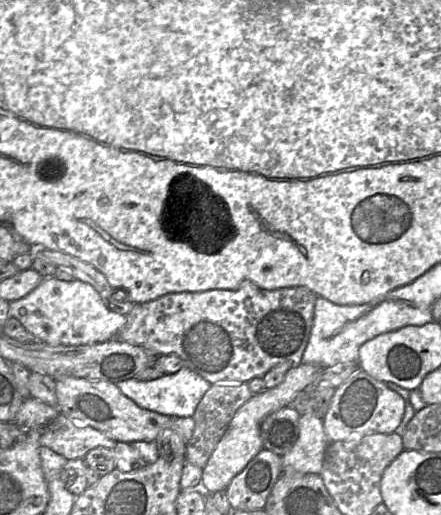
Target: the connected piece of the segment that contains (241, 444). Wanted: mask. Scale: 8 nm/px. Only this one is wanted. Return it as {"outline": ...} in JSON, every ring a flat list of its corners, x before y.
{"outline":[[304,363,299,364,297,367,289,368,279,385,254,394,237,410,227,431,203,468,201,486,206,494,213,494,223,489,226,490,231,480,263,449,259,432,259,425,262,419,281,408,290,406,291,402,308,386,321,368,325,367]]}

